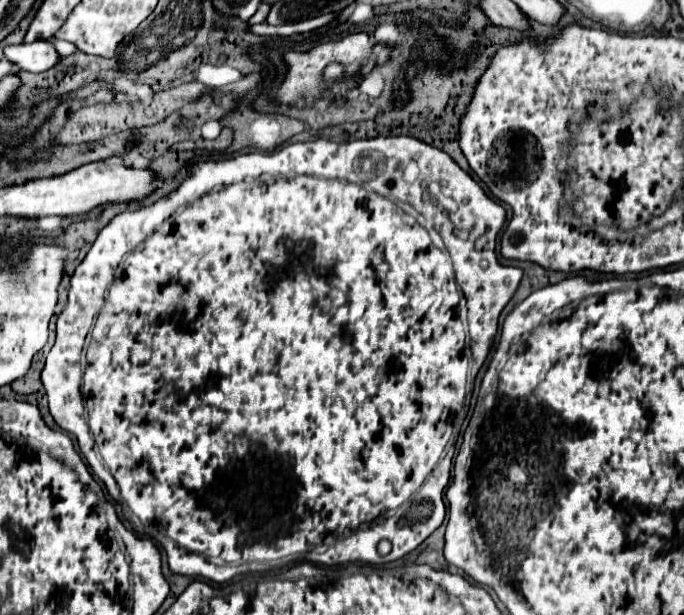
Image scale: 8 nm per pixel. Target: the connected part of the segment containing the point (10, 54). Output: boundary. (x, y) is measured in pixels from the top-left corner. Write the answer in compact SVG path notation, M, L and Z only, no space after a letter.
M49 41L7 45L3 49L3 55L5 55L5 59L9 59L19 69L31 71L31 73L47 71L55 65L55 61L59 61L59 55Z

